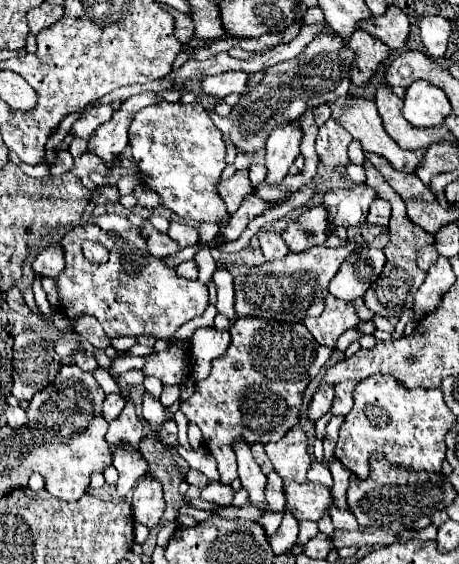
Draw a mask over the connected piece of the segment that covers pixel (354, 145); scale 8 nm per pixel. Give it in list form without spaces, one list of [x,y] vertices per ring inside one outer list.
[[[353,140],[348,146],[348,156],[350,162],[355,165],[363,165],[365,155],[359,141]]]

